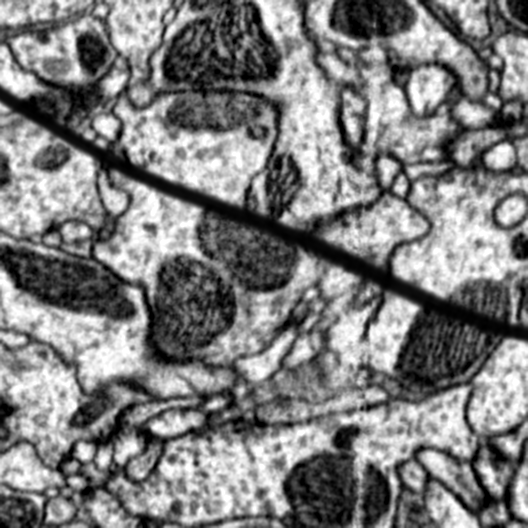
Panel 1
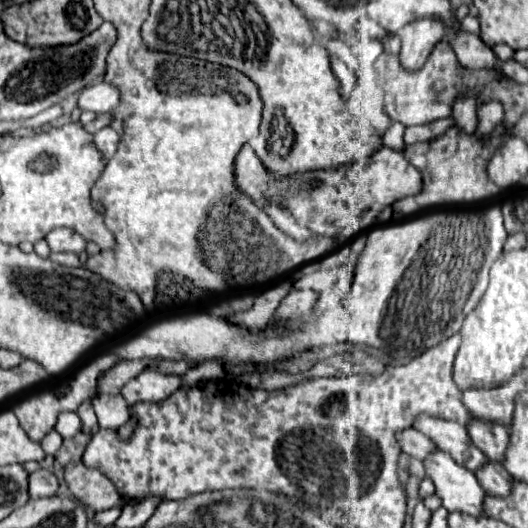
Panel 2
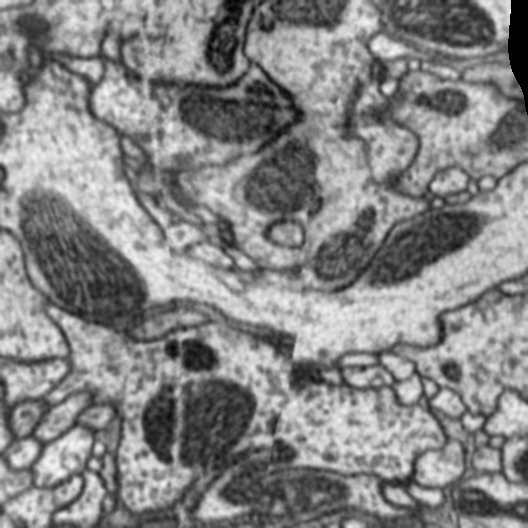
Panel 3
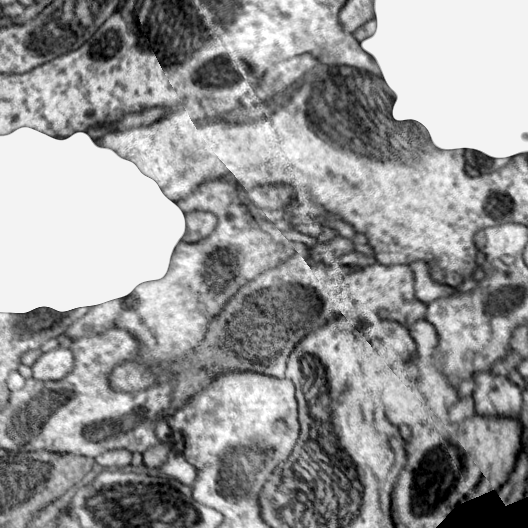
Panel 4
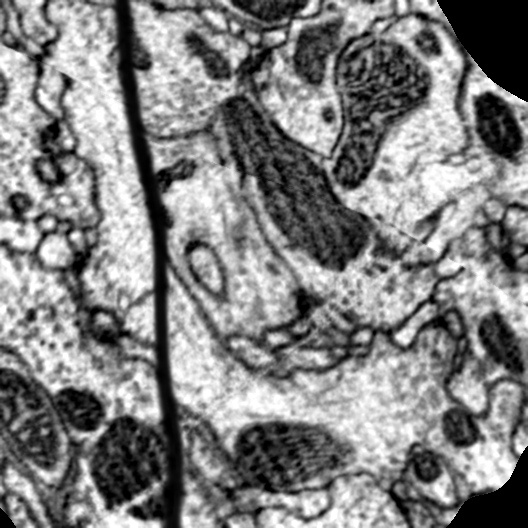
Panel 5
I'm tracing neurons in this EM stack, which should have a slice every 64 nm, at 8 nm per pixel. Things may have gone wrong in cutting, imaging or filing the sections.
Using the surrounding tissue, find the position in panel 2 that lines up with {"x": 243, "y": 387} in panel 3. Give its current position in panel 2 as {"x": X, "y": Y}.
{"x": 285, "y": 434}

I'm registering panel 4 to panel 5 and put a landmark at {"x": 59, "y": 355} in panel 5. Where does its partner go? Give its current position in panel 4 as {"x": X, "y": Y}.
{"x": 66, "y": 90}

